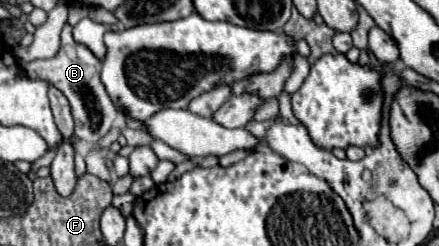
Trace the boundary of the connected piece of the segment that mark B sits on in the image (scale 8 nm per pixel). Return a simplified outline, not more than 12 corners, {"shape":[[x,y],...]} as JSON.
{"shape":[[62,29],[56,57],[22,65],[68,97],[74,137],[98,143],[118,111],[102,63]]}

